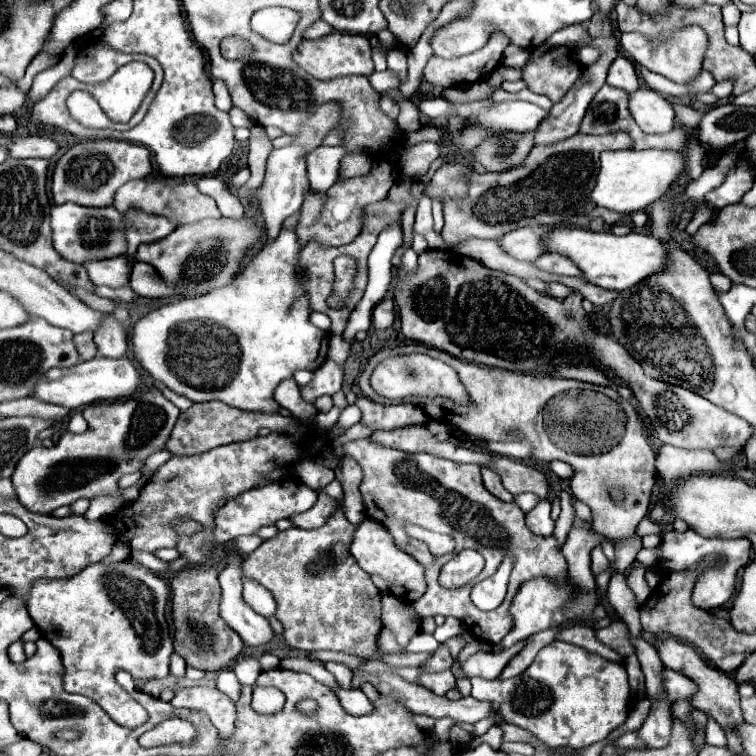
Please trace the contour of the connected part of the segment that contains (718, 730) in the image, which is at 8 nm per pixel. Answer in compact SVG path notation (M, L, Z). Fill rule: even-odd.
M710 715L707 716L707 724L705 727L706 743L713 746L725 747L727 739L724 731Z

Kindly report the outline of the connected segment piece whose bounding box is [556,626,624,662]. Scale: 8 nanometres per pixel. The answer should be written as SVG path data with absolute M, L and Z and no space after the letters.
M572 626L572 628L562 628L558 634L556 634L556 640L562 640L562 642L570 642L570 644L576 644L588 652L594 652L598 656L604 656L604 658L610 658L610 660L618 660L622 662L624 658L618 656L612 648L606 648L602 642L598 642L594 638L594 630L588 628L588 626Z

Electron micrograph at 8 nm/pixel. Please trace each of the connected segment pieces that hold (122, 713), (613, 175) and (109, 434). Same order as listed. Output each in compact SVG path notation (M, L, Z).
M120 560L110 564L90 564L82 572L66 580L40 580L34 584L26 600L26 606L30 618L34 620L34 626L40 630L40 636L50 640L62 656L64 690L92 698L116 724L126 728L138 728L140 724L148 722L148 712L142 706L138 706L132 698L128 698L128 692L124 692L124 688L116 684L114 674L118 670L126 670L132 674L134 680L152 680L164 678L170 672L168 666L174 648L164 616L168 596L170 592L164 578L158 578L150 570L136 566L130 560Z
M618 150L600 154L600 170L596 186L590 192L590 202L618 214L632 214L644 210L654 200L664 196L670 184L684 170L684 156L674 150Z
M148 388L124 400L88 404L82 414L88 422L86 432L66 432L56 446L36 446L16 464L12 484L20 504L30 512L50 514L60 506L70 506L78 498L94 500L114 494L120 476L138 472L146 456L164 448L180 410L158 388Z

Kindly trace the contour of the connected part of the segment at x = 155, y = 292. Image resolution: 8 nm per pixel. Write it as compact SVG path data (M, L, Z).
M134 262L132 264L130 288L138 296L146 296L146 298L164 298L164 296L172 294L172 288L168 288L164 284L160 274L156 270L152 270L152 266L148 266L144 262Z

